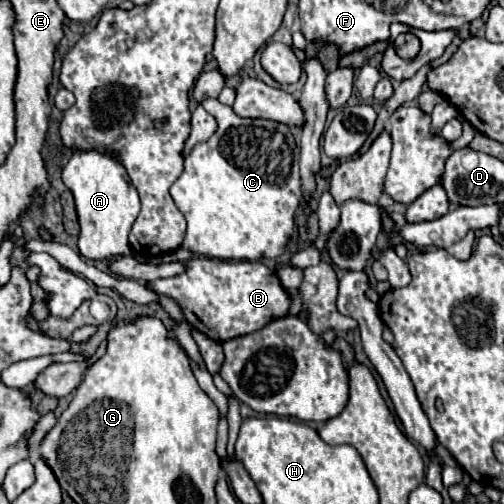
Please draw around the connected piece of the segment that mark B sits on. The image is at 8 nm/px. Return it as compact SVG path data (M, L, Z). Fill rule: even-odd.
M193 258L193 262L187 262L185 272L182 275L175 276L170 280L155 280L151 282L153 290L157 294L169 296L173 298L183 314L185 320L199 330L201 334L205 334L207 338L215 340L215 342L225 342L237 336L245 336L251 332L261 330L265 324L269 324L275 318L283 318L289 314L291 310L291 298L289 292L281 286L281 282L277 280L275 270L267 268L263 262L247 262L247 260L239 260L239 262L227 262L227 260L215 260L215 258Z

